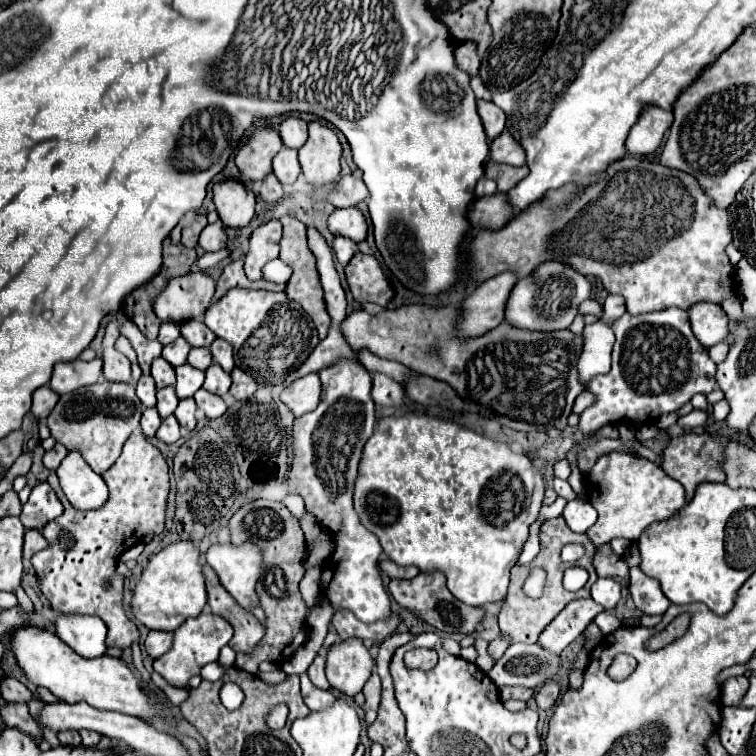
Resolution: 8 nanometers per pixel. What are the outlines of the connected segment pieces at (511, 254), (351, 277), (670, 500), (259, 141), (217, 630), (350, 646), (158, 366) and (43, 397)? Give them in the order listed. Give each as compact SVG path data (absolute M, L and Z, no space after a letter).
M627 156L607 170L603 182L587 190L575 190L571 184L551 190L537 206L521 212L501 230L479 230L469 244L467 262L471 266L471 280L479 284L507 270L517 274L517 278L525 278L541 262L561 260L585 276L601 278L605 290L621 294L627 300L627 312L637 316L671 306L689 310L697 302L721 304L725 298L731 298L735 288L731 288L731 262L725 254L731 238L727 210L715 208L695 178L657 162Z
M355 254L345 266L345 274L349 290L359 304L373 302L379 306L387 306L393 298L393 290L375 256Z
M625 452L601 456L585 478L585 490L591 506L599 512L599 520L585 532L595 546L603 546L611 538L631 538L635 542L651 522L667 520L685 506L685 490L677 480L669 478L659 464Z
M259 128L249 142L239 148L239 152L235 154L235 162L237 168L241 170L241 174L249 180L257 180L261 182L261 178L267 178L267 174L273 172L271 168L271 160L275 158L275 154L283 148L281 136L277 130L273 128Z
M201 612L197 618L187 618L173 632L173 646L171 646L171 650L153 662L153 670L159 672L171 686L185 688L189 678L197 676L199 670L205 664L217 662L219 650L231 640L231 636L233 636L231 626L223 618L219 618L219 616L211 614L211 612Z
M343 640L331 646L327 654L327 680L331 688L345 696L355 696L363 690L371 676L373 658L361 640Z
M157 358L151 366L151 376L157 384L157 388L165 388L165 386L175 386L175 370L173 366L163 360L163 358Z
M41 386L33 392L31 412L35 414L35 418L47 418L51 414L51 410L55 408L57 400L59 400L59 396L49 386Z

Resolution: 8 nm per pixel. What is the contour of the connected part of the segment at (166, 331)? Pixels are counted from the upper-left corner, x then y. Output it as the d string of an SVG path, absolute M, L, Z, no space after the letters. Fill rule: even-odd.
M163 322L161 324L161 330L159 330L159 342L161 344L171 344L179 338L179 326L173 324L173 322Z

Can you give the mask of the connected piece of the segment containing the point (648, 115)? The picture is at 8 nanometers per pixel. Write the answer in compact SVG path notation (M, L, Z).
M647 106L641 112L639 122L631 128L627 136L627 150L639 156L653 154L661 146L665 130L671 126L671 122L673 122L671 112L661 110L657 106Z

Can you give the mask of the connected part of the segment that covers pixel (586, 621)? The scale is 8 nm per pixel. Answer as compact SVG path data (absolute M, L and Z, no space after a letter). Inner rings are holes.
M591 598L585 600L573 600L569 602L553 620L551 624L541 632L539 644L555 654L561 654L565 646L569 646L583 630L591 624L591 620L601 612L603 608L591 602Z

